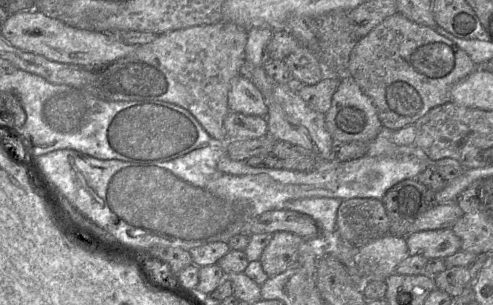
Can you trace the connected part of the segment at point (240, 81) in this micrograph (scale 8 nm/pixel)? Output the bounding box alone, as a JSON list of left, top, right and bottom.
[228,75,268,117]

